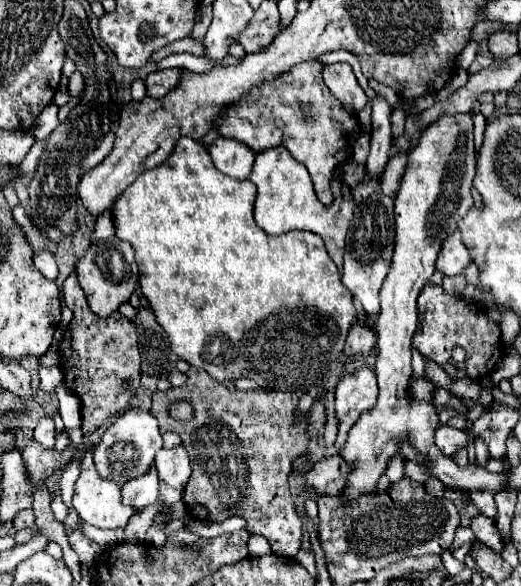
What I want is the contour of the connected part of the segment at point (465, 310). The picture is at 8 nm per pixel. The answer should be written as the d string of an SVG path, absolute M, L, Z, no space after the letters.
M428 284L424 292L420 292L418 302L418 316L420 324L416 328L416 336L412 338L414 348L420 350L420 354L428 360L434 360L438 364L446 364L450 360L452 348L462 346L466 350L466 374L472 380L480 380L484 376L490 376L502 358L504 350L500 344L500 326L492 322L476 304L466 302L460 296L448 296L442 286Z

